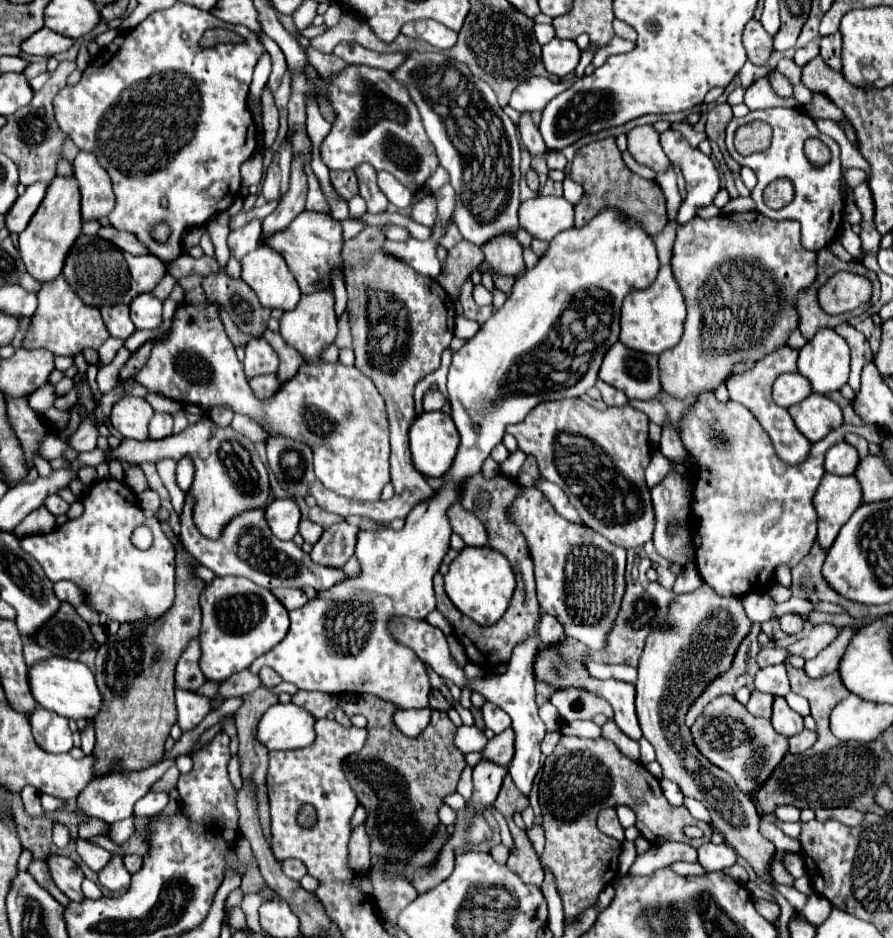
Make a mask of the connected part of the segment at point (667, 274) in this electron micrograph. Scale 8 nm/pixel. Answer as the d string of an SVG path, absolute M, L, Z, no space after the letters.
M671 265L661 266L657 280L645 290L631 290L623 300L621 310L621 342L637 352L661 354L675 348L683 336L683 322L687 318L685 300L681 288L673 276Z

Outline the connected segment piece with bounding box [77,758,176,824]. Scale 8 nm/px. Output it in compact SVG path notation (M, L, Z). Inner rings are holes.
M176 758L165 760L165 762L161 762L159 766L155 764L155 766L147 768L147 770L143 770L143 772L131 772L131 776L119 776L119 774L115 774L115 776L95 778L95 780L91 780L91 782L87 784L87 788L79 794L77 804L79 804L79 808L81 808L85 814L89 814L89 816L93 816L93 818L99 818L99 820L103 820L103 822L107 822L107 824L113 824L113 822L117 822L117 820L131 818L131 816L133 816L133 806L135 806L135 802L137 802L139 798L143 798L143 796L149 792L149 788L165 774L165 770L169 770L169 768L175 764Z

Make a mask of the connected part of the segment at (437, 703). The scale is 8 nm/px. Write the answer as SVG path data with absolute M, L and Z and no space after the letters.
M432 689L429 695L429 705L433 710L448 711L450 704L447 704L447 700L437 689Z

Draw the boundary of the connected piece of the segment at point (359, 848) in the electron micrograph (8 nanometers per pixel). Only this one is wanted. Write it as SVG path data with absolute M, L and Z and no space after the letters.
M365 824L357 826L349 840L349 860L351 870L355 874L365 874L371 866L371 852L369 852L369 834L365 830Z

